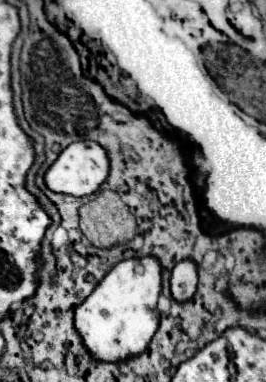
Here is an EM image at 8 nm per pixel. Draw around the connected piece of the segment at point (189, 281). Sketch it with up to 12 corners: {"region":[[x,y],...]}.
{"region":[[190,259],[180,261],[170,277],[178,303],[196,293],[198,271]]}

